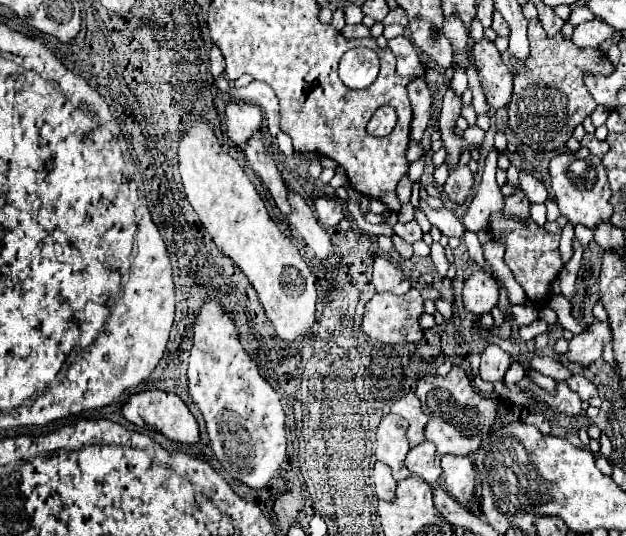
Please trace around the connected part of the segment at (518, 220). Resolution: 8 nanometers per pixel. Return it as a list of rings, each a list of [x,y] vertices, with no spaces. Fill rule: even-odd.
[[[517,188],[513,194],[505,196],[503,204],[505,204],[503,210],[491,214],[489,230],[491,230],[493,238],[499,240],[505,246],[505,262],[511,268],[517,282],[523,286],[527,298],[533,304],[543,306],[543,302],[551,294],[553,280],[557,278],[557,274],[563,268],[561,252],[559,252],[559,236],[545,232],[541,226],[537,226],[531,220],[531,216],[529,216],[531,202],[529,202],[529,198],[525,196],[523,190]]]

